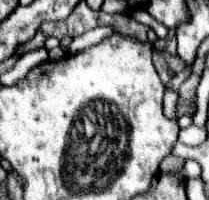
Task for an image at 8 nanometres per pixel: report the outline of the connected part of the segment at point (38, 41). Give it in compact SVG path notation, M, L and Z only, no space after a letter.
M37 31L33 39L28 41L28 43L24 43L24 45L20 45L20 47L18 47L18 51L16 51L16 53L18 53L18 55L22 55L22 53L27 53L29 51L42 48L44 47L45 40L46 39L43 34L40 31Z

